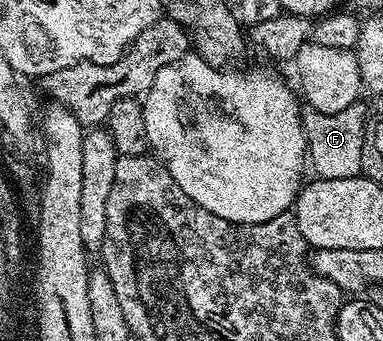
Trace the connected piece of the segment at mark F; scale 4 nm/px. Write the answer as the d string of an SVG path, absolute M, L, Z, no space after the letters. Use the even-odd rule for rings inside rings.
M358 100L340 112L323 113L309 103L300 105L301 126L304 128L307 160L316 177L341 180L361 174L362 136L367 125L367 106Z

